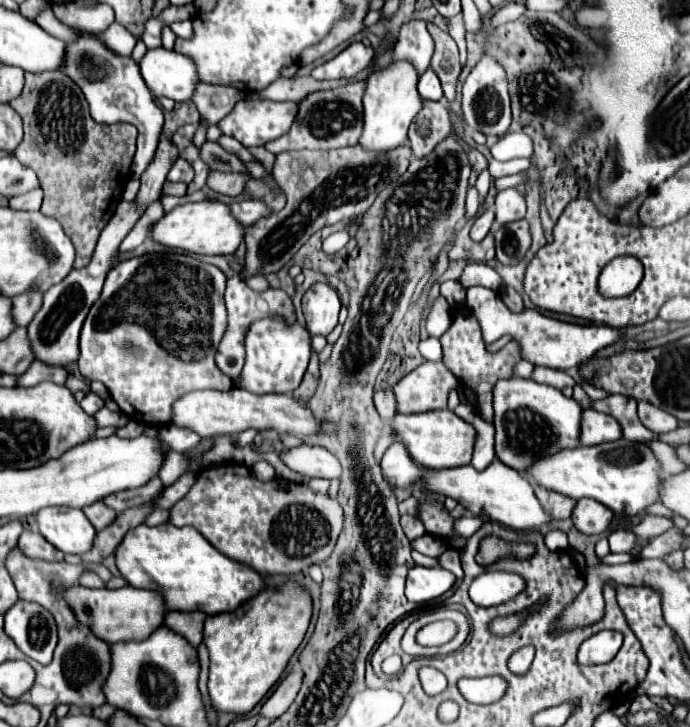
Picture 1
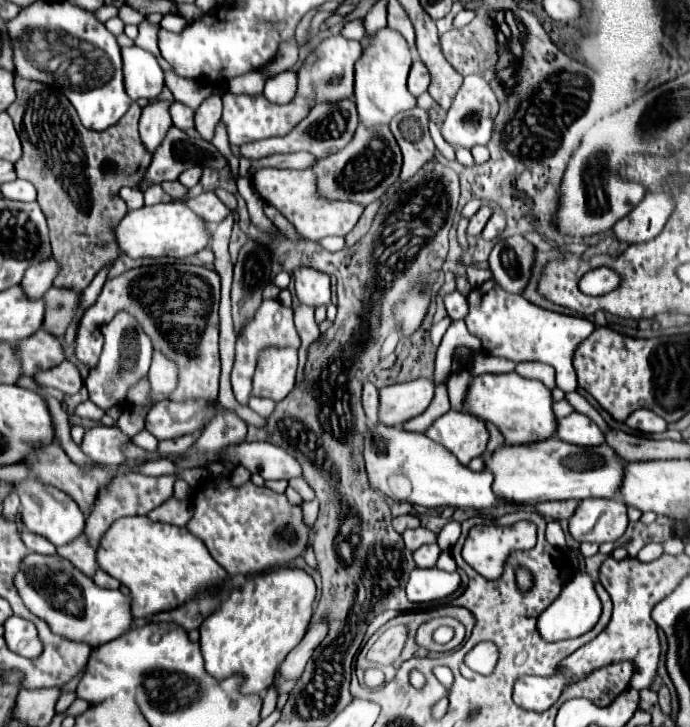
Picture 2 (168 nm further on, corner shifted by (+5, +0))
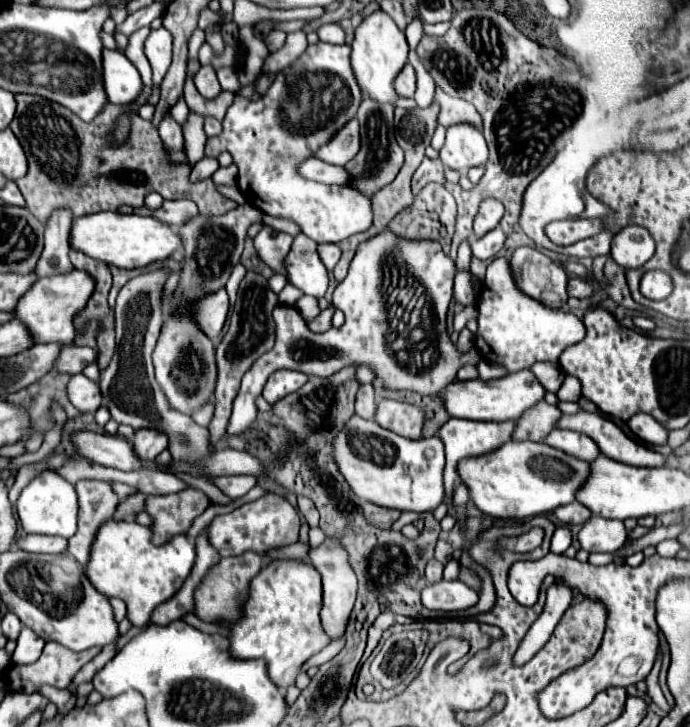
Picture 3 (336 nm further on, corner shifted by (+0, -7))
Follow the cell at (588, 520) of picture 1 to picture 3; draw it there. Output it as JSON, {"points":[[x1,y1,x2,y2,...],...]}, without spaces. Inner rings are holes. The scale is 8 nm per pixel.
{"points":[[592,515,578,533,580,545,588,553,614,553,626,543,626,527,622,521]]}

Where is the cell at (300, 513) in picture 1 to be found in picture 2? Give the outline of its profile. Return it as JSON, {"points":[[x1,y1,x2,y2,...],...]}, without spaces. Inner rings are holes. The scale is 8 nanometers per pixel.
{"points":[[215,480,203,490,195,490,195,512,187,522,187,530,201,538,211,556,231,574,259,574,269,568,287,566,299,558,313,534,305,524,301,506,293,506,285,494,277,494,265,486,255,486,251,480,243,486,233,486,229,480]]}

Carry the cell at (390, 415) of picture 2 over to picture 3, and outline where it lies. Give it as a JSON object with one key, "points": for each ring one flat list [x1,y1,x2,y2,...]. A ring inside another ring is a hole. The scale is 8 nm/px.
{"points":[[382,399,376,407,374,421,380,423,380,427,386,427,406,439,420,439,424,411,402,401]]}

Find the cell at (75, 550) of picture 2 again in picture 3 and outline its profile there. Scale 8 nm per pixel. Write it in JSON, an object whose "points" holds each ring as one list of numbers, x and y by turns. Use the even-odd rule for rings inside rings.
{"points":[[84,479,76,483,78,491,78,531,68,539,68,553,76,557,82,565,88,563,90,545,98,527,114,515,114,507,118,507,118,495,112,491,108,481,92,481]]}

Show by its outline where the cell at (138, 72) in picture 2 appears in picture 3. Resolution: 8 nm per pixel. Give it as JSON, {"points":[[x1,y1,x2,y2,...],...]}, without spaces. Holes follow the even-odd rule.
{"points":[[102,49,102,81,110,103,128,105,142,91,142,79,128,57,116,49]]}

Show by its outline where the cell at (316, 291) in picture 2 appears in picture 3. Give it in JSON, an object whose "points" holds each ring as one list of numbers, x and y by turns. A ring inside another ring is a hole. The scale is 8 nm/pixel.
{"points":[[302,233,294,237,292,249,284,259,284,269,288,281,294,283,294,287,312,297,324,297,328,289,328,271,322,265,312,239]]}

